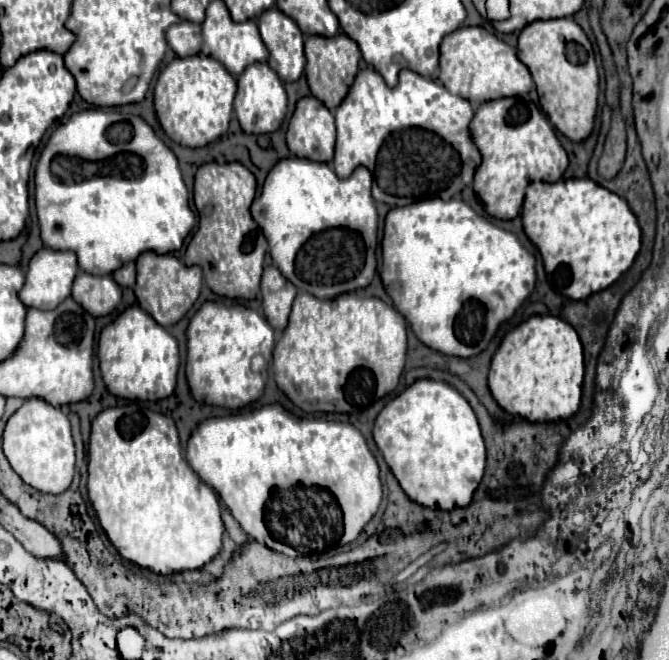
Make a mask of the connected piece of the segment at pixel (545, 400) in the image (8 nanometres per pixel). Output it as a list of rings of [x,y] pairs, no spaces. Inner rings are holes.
[[[535,315],[509,331],[489,371],[489,389],[507,413],[527,421],[561,421],[581,405],[583,385],[583,347],[577,331],[559,317]]]

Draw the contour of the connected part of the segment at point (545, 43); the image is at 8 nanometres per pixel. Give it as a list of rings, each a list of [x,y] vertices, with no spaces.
[[[571,17],[547,19],[547,21],[537,19],[521,31],[517,43],[517,55],[519,61],[525,63],[533,75],[541,109],[549,117],[553,127],[573,143],[581,143],[593,133],[597,99],[599,99],[599,73],[595,59],[585,59],[583,63],[571,63],[571,59],[567,59],[569,43],[577,43],[591,53],[591,43],[585,31]]]

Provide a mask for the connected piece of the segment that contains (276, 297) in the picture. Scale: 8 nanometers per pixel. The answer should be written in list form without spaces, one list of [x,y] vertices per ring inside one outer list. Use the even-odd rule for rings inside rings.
[[[275,265],[265,267],[261,279],[263,313],[275,331],[283,331],[287,327],[295,295],[297,295],[295,285],[289,279],[285,279]]]

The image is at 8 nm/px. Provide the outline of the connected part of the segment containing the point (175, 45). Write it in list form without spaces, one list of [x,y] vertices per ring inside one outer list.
[[[181,21],[177,25],[171,25],[167,29],[167,41],[169,47],[179,55],[179,57],[189,57],[197,55],[201,51],[201,25],[191,23],[191,21]]]

